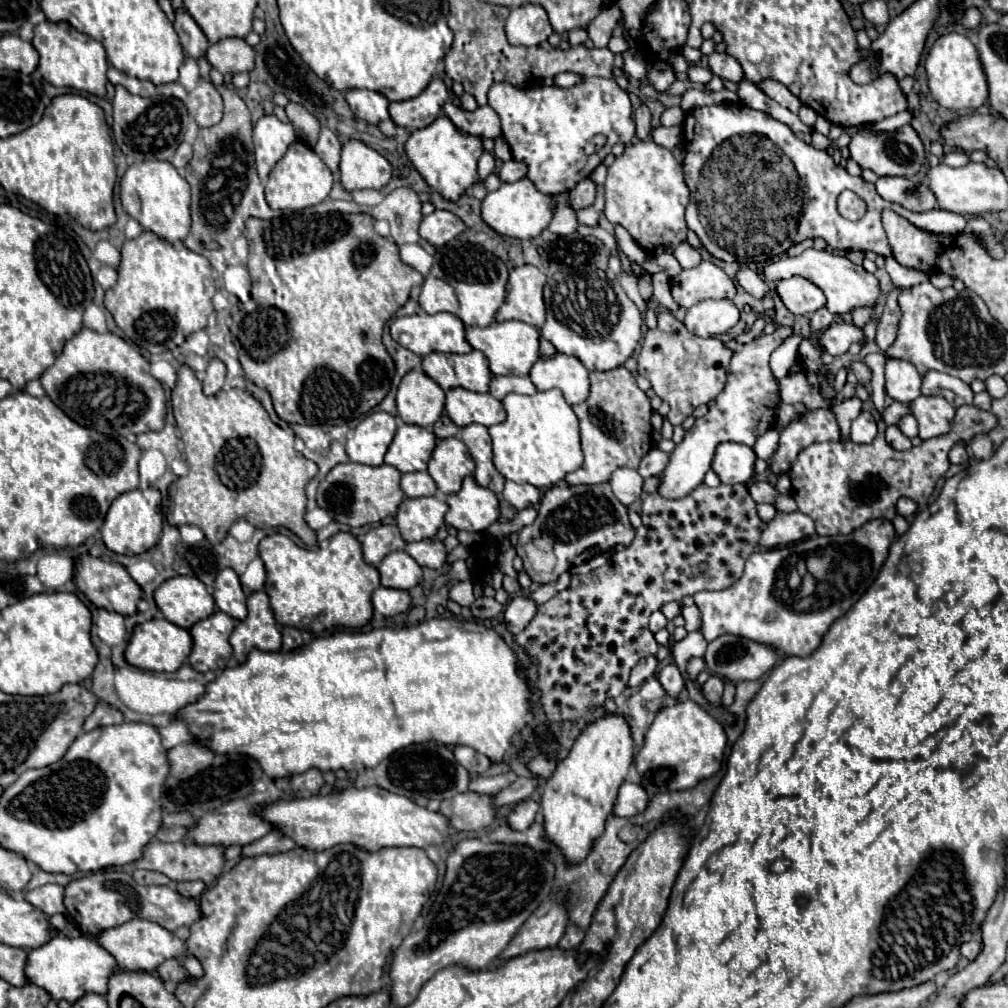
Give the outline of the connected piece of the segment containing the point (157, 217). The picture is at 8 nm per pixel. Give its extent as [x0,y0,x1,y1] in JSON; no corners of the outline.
[120,160,190,244]

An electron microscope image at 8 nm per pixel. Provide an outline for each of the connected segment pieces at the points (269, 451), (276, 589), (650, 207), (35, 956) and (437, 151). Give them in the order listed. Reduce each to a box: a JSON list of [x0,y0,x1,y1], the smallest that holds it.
[[166,366,318,548],[258,534,380,634],[604,140,690,254],[24,936,116,1002],[406,116,482,200]]

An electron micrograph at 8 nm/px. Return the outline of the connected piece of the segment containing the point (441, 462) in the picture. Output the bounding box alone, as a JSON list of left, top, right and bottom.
[428,438,474,494]

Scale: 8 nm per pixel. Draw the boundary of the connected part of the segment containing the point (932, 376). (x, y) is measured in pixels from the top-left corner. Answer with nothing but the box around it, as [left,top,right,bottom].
[922,372,972,404]

